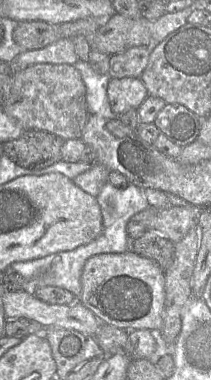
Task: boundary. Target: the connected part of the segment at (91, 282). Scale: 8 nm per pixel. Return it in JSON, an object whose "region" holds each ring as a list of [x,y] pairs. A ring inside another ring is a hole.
{"region":[[[129,250],[124,253],[106,253],[90,257],[84,264],[81,274],[81,296],[78,302],[82,303],[88,310],[90,310],[101,322],[101,324],[108,324],[119,329],[126,331],[132,330],[150,330],[151,332],[158,333],[163,325],[162,311],[165,302],[165,273],[154,261],[140,256],[133,251]]]}

